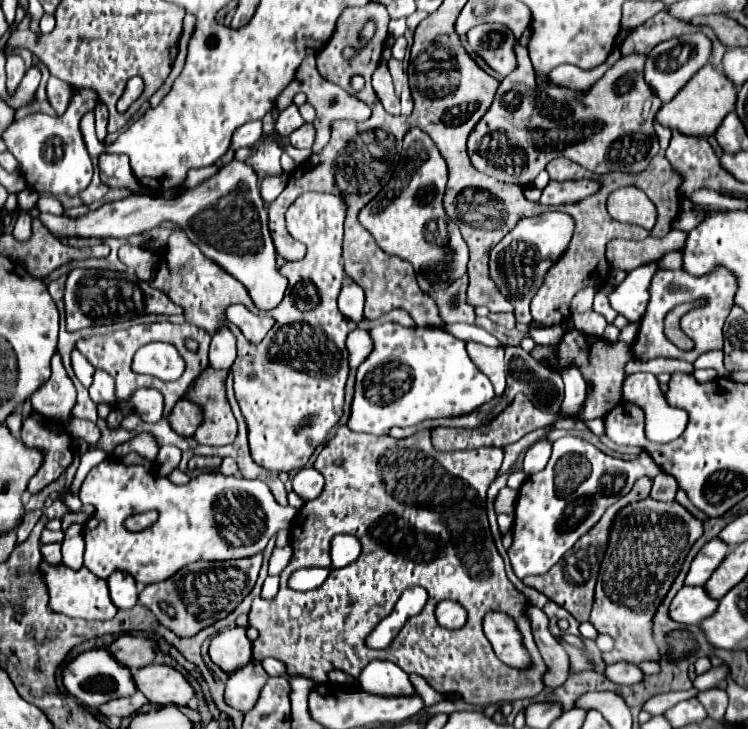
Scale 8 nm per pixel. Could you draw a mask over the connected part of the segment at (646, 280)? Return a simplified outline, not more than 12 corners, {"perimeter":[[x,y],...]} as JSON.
{"perimeter":[[656,262],[608,292],[610,306],[638,322],[650,302]]}

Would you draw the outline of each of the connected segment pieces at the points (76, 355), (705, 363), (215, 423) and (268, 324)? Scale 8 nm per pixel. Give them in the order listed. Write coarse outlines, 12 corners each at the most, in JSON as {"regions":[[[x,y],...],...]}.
{"regions":[[[76,348],[70,354],[76,378],[88,388],[94,366]],[[722,350],[702,354],[694,368],[714,368],[728,376],[722,364]],[[206,368],[184,394],[202,410],[198,444],[236,438],[228,372]],[[232,304],[226,318],[258,344],[272,328],[272,316],[258,316],[242,304]]]}

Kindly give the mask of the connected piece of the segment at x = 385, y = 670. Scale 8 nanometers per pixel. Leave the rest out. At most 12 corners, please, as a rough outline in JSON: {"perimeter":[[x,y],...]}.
{"perimeter":[[370,662],[358,684],[374,694],[412,694],[394,662]]}

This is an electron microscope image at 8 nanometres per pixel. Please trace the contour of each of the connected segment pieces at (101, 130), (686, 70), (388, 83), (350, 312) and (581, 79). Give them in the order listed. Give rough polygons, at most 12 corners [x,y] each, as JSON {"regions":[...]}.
{"regions":[[[96,104],[96,136],[104,142],[106,134],[106,110]],[[702,32],[660,42],[644,80],[662,102],[708,62]],[[388,66],[372,74],[372,86],[390,114],[400,114]],[[344,278],[338,308],[354,322],[362,320],[364,292]],[[615,47],[603,64],[588,71],[562,64],[550,72],[554,84],[584,90],[620,57]]]}

